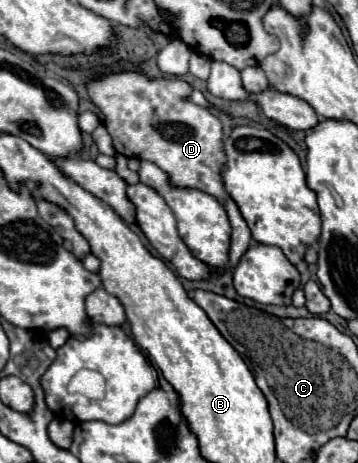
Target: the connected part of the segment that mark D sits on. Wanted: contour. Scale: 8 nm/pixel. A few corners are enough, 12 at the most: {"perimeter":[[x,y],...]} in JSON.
{"perimeter":[[90,82],[118,154],[226,206],[228,266],[250,228],[222,182],[222,124],[188,82]]}

